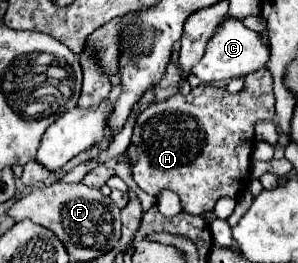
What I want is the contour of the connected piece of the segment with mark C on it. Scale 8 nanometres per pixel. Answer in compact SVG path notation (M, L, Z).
M226 21L208 41L206 53L200 63L194 65L192 73L204 83L212 81L230 81L234 77L246 77L258 69L266 69L270 61L270 43L262 39L260 33L248 29L242 21Z

